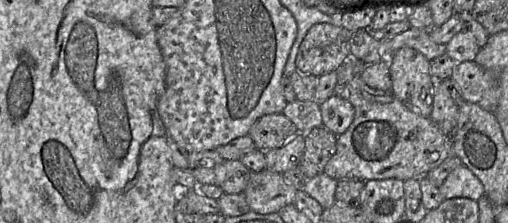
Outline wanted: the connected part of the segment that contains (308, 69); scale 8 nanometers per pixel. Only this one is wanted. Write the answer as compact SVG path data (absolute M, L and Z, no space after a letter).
M317 23L306 33L296 56L301 74L320 77L335 71L350 59L350 31L342 25Z

